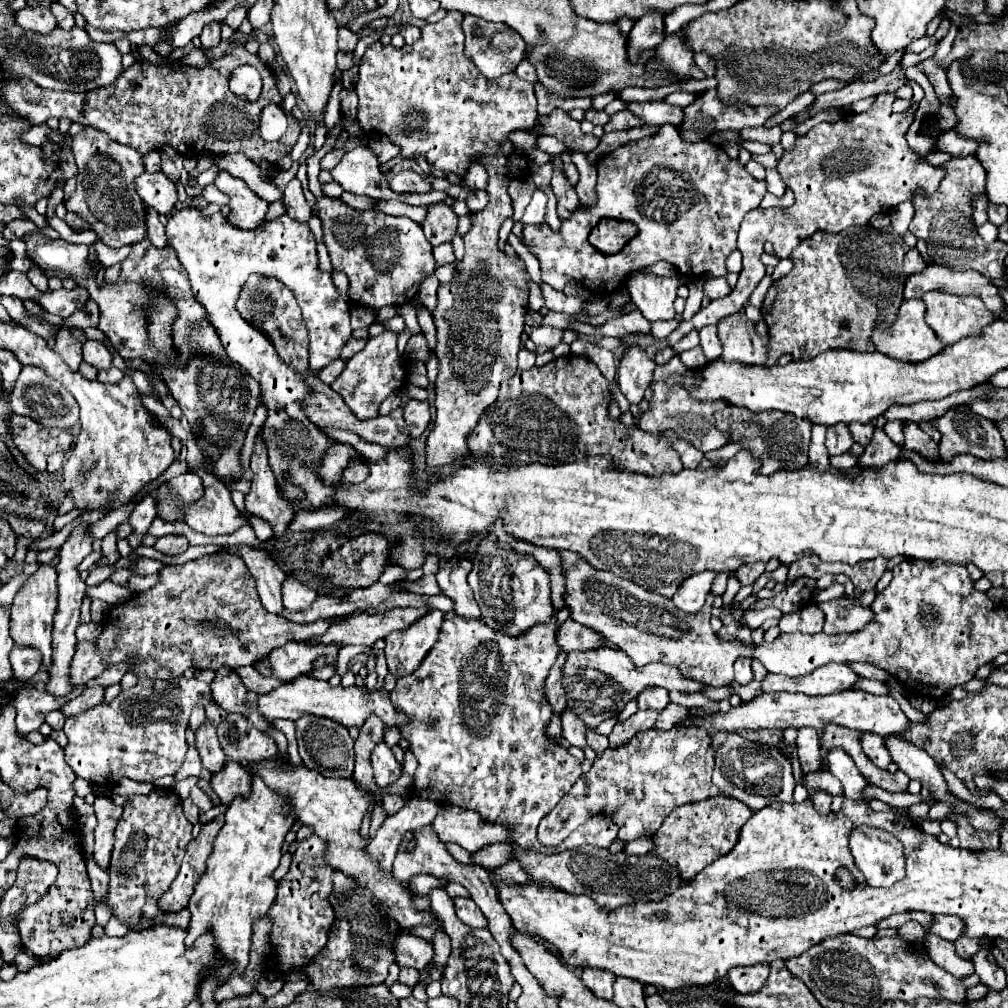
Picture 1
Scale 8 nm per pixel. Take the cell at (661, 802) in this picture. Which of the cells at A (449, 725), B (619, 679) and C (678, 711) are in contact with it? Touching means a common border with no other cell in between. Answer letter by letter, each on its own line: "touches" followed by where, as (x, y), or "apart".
A: touches (579, 825)
B: apart
C: touches (662, 730)

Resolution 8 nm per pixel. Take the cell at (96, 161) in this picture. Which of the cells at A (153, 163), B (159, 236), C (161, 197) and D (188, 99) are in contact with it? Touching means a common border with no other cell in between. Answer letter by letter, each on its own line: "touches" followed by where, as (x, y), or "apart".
A: touches (142, 164)
B: touches (145, 221)
C: touches (137, 190)
D: touches (113, 139)

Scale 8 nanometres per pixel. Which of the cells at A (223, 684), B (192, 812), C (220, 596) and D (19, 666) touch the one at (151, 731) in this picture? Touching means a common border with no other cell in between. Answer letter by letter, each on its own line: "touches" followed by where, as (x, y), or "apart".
A: touches (210, 693)
B: apart
C: touches (161, 679)
D: apart

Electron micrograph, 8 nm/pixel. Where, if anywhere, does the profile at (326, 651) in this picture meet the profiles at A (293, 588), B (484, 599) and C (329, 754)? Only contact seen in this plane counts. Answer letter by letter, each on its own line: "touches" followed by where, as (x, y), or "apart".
A: apart
B: apart
C: apart

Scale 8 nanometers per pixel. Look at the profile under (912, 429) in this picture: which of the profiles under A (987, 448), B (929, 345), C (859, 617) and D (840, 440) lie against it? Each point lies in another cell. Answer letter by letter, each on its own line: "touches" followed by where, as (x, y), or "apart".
A: touches (939, 451)
B: apart
C: apart
D: apart

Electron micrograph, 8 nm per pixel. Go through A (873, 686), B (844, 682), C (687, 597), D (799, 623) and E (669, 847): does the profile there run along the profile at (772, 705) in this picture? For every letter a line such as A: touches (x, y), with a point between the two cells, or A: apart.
A: touches (870, 693)
B: touches (806, 694)
C: apart
D: apart
E: apart

